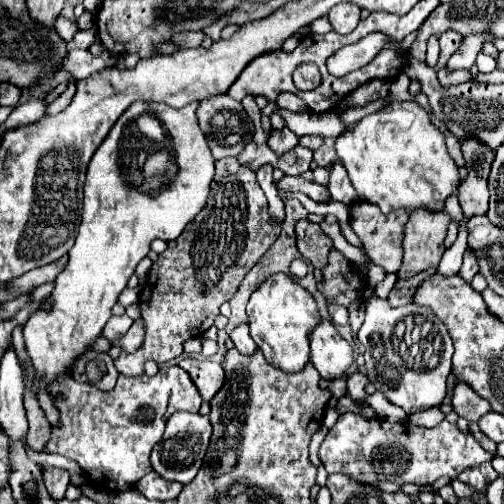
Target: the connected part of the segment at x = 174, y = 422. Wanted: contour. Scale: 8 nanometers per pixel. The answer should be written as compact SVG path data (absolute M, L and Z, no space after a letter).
M176 412L166 422L166 432L162 440L152 450L152 468L166 480L176 480L180 484L188 484L198 474L208 442L212 436L210 418L194 412Z

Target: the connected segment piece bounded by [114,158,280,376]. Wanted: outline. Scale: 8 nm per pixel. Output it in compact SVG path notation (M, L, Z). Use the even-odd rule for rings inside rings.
M222 158L216 162L216 174L210 184L210 194L204 204L204 208L198 212L198 216L184 228L180 238L168 242L168 248L164 254L160 254L160 260L152 264L148 272L146 286L140 294L140 308L142 318L146 322L146 338L142 346L134 353L122 353L114 360L114 366L118 374L124 376L140 376L144 372L144 362L154 360L158 364L174 360L182 356L182 344L188 338L202 336L220 314L220 306L224 302L230 302L230 298L236 294L240 282L244 276L254 268L254 264L268 252L268 248L274 244L274 240L280 234L280 226L270 222L268 216L268 204L262 188L256 182L256 172L242 166L236 158Z

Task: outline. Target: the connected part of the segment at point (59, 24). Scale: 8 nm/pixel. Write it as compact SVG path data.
M58 16L58 18L56 18L56 32L58 32L64 40L72 42L72 38L74 38L74 34L76 34L78 30L80 30L80 28L78 28L76 22L72 22L72 20L64 18L64 16Z

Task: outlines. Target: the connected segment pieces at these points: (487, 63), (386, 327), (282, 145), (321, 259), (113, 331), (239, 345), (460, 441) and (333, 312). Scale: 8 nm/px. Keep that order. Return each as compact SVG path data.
M480 52L480 56L476 58L476 66L478 66L478 72L488 74L488 72L492 72L492 70L496 68L496 60L494 60L494 58L490 58L488 54Z
M370 298L366 306L366 320L358 330L358 338L370 338L378 334L386 344L388 364L400 372L400 382L396 388L382 390L384 396L400 406L406 414L428 410L440 406L446 396L446 378L452 370L454 344L444 326L444 322L428 308L420 304L406 304L392 308L388 300Z
M274 130L270 140L268 140L268 146L272 148L272 152L276 156L282 156L284 152L298 146L298 138L300 136L296 132L292 132L292 130Z
M308 220L296 222L296 246L298 252L314 266L324 268L328 262L328 252L332 250L332 240L322 232L318 224L312 224Z
M127 314L118 318L117 316L112 316L104 327L102 336L110 341L117 340L126 334L132 324L133 320Z
M242 324L242 326L238 326L232 334L230 334L230 338L232 338L232 342L234 342L234 348L240 352L240 354L244 354L244 356L250 356L252 352L256 352L256 344L254 344L254 340L250 338L250 332L248 332L248 324Z
M346 412L338 418L320 444L318 456L328 474L342 472L356 482L368 482L386 492L400 490L404 482L424 486L432 484L440 476L454 480L460 472L494 458L470 432L460 432L460 428L448 420L442 420L434 428L416 426L416 430L408 430L406 424L390 424L382 418L366 420L362 414L354 412Z
M328 304L328 312L330 312L330 316L332 316L332 320L336 324L340 324L340 326L348 324L348 312L346 312L344 306L340 306L340 304Z

